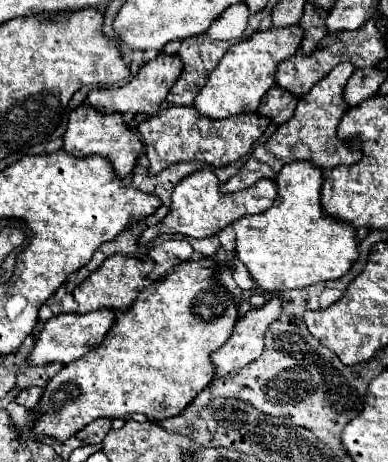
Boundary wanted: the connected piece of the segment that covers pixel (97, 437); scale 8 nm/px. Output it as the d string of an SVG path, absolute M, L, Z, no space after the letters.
M102 418L102 420L94 420L90 422L86 428L82 428L76 438L86 442L86 444L100 444L104 440L104 436L110 432L112 428L112 420L110 418Z

